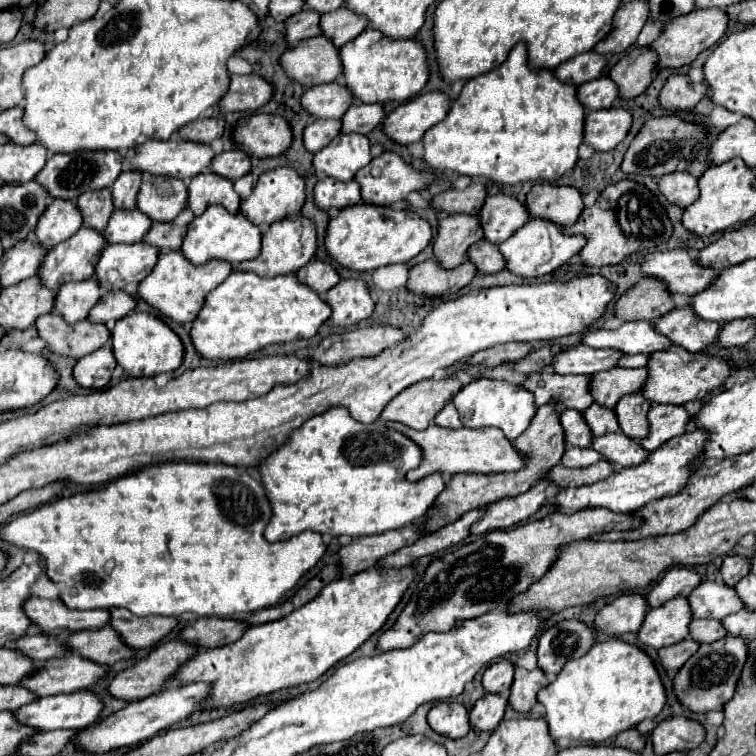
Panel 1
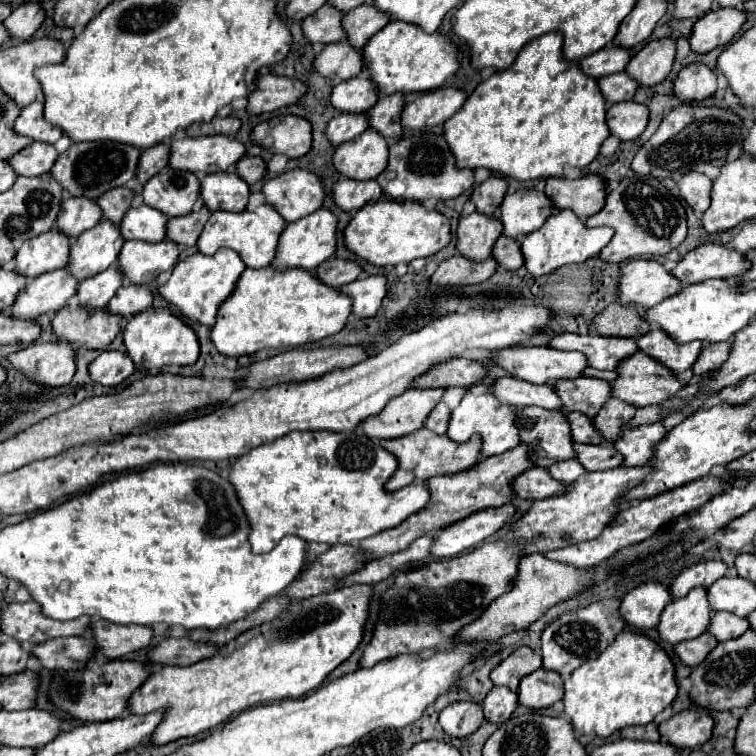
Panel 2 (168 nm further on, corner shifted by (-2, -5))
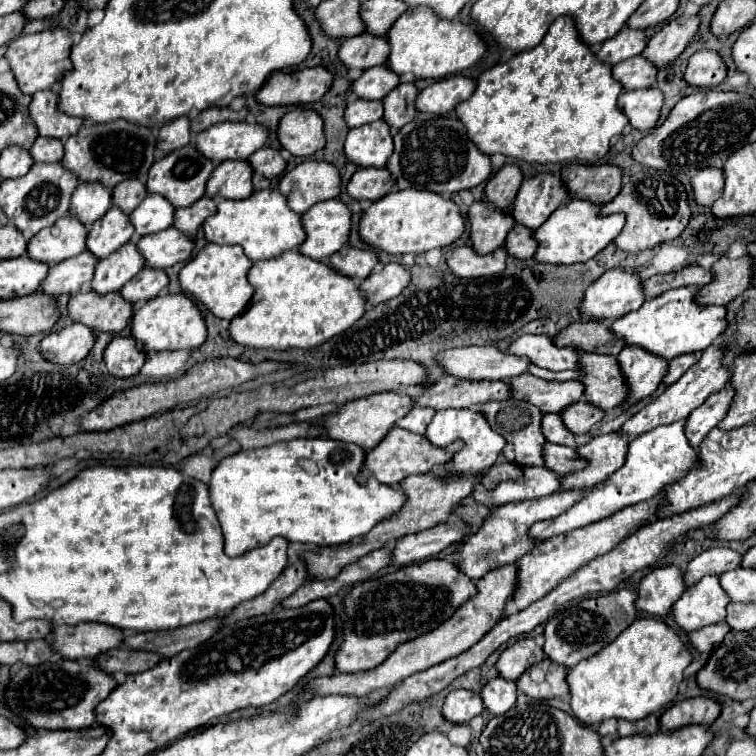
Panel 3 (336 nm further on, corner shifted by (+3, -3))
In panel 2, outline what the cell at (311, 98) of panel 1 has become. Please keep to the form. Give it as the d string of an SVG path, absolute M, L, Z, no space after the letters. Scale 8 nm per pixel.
M364 75L334 85L330 93L330 103L340 113L366 113L376 101L374 85Z

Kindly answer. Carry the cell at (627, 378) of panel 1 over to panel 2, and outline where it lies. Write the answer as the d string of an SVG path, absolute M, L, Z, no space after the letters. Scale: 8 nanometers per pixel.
M582 377L574 379L574 383L558 383L556 391L562 403L566 403L566 411L582 411L594 417L612 397L612 383L594 377Z

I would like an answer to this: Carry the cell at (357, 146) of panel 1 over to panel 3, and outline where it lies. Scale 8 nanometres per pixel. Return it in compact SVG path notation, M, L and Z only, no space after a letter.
M381 119L353 127L345 141L345 153L359 167L385 167L393 153L393 135L389 125Z

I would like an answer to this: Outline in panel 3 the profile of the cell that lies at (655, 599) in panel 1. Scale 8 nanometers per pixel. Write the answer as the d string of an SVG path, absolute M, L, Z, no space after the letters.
M713 547L713 549L707 549L703 551L701 555L697 555L689 565L687 565L687 571L685 571L685 583L687 587L695 585L701 577L705 575L713 575L713 573L725 573L725 571L731 571L731 569L737 569L741 567L741 559L743 555L729 549L729 547Z

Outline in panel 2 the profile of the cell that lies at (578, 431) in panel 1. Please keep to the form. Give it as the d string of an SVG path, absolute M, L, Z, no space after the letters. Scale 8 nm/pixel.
M522 407L516 411L522 443L530 445L538 467L576 457L570 423L564 413L542 407Z

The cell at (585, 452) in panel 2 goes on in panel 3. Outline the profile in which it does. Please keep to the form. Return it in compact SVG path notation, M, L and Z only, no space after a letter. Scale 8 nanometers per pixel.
M547 443L543 449L543 461L545 461L545 467L557 475L567 475L567 473L573 473L573 469L581 469L581 461L577 461L575 449L563 447L563 445Z

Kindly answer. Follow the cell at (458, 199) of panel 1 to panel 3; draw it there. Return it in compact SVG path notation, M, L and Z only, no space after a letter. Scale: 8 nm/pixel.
M507 163L487 181L485 197L495 201L497 207L505 209L515 201L517 191L521 187L521 181L523 181L521 169L515 163Z

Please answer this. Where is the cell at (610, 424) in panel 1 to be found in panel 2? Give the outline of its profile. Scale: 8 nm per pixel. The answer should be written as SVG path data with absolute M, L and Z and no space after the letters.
M574 411L574 413L568 413L566 417L570 419L570 427L574 429L574 441L576 443L594 443L594 445L598 445L598 443L604 441L604 437L600 435L600 431L596 429L594 421L588 415Z

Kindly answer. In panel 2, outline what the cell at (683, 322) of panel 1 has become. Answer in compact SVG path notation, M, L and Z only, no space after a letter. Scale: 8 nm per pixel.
M662 329L648 331L646 335L638 337L636 343L644 353L648 353L650 357L662 359L662 363L666 363L666 367L670 367L672 371L678 371L678 375L684 373L686 369L690 369L696 363L698 355L702 353L702 341L676 343Z

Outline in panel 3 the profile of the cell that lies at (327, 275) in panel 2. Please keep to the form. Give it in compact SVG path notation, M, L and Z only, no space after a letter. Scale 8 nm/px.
M345 245L341 251L331 255L329 265L341 273L347 273L357 283L365 281L373 267L379 263L379 257L373 249L355 249Z

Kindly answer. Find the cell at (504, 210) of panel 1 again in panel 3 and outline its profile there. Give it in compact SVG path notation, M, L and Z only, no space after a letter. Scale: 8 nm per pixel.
M539 173L521 185L513 203L513 217L517 223L535 231L565 199L569 199L569 191L561 177Z

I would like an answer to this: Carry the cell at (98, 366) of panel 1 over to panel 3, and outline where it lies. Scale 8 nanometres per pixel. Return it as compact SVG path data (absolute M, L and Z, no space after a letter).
M113 337L105 349L105 365L115 377L133 377L145 363L145 353L137 349L133 337Z

